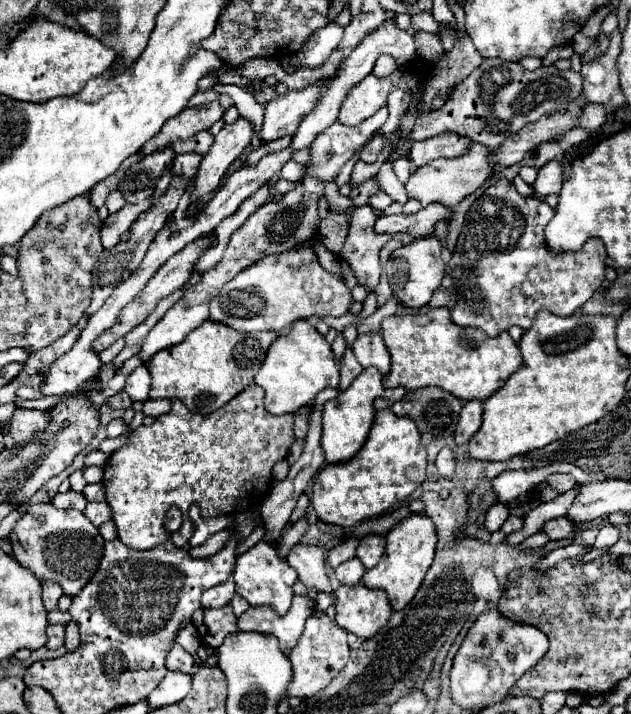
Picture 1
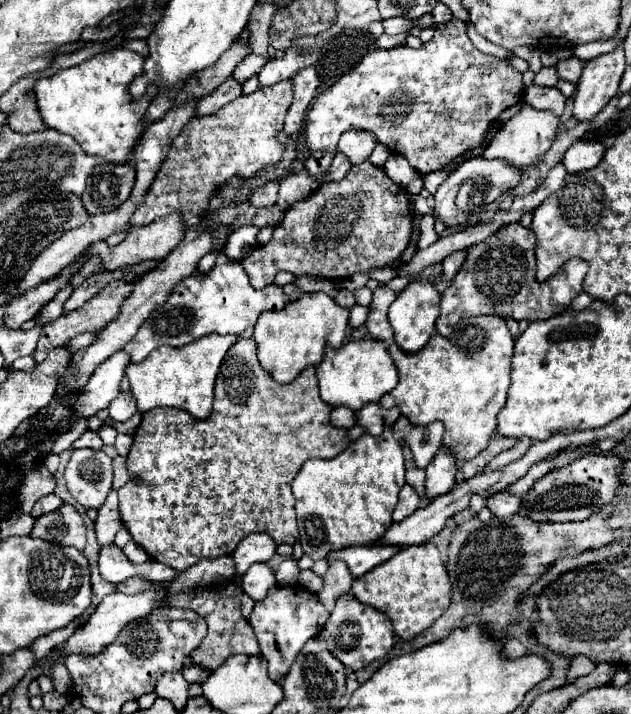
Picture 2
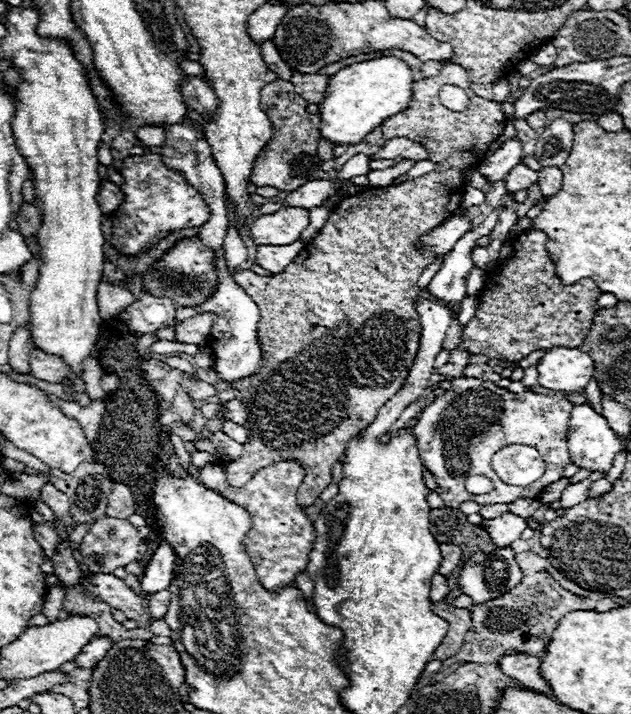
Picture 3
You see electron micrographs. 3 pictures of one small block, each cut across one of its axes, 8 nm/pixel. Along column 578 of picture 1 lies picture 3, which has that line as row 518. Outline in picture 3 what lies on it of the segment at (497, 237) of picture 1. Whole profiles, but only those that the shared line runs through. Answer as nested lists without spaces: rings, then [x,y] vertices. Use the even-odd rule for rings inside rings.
[[[292,460],[276,462],[266,470],[258,470],[242,488],[230,486],[226,482],[226,472],[218,464],[206,464],[198,472],[198,478],[206,488],[240,504],[250,514],[252,528],[244,538],[244,548],[256,568],[260,584],[270,592],[280,592],[284,586],[292,584],[294,576],[298,572],[304,572],[308,564],[308,552],[312,550],[316,536],[312,520],[296,502],[296,492],[302,484],[304,468]]]

